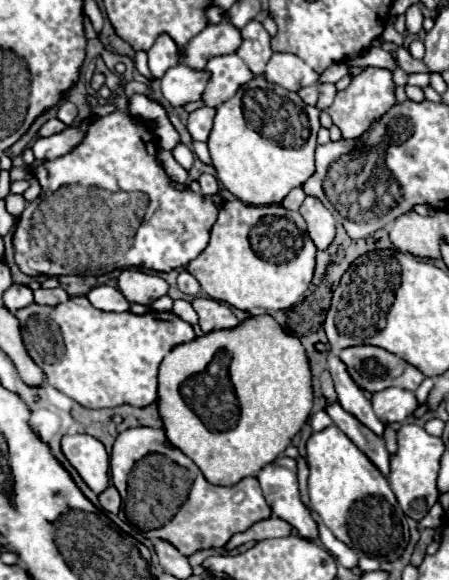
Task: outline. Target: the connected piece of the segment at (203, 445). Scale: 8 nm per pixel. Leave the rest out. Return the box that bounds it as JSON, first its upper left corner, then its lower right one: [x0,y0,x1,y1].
[159,315,313,485]

